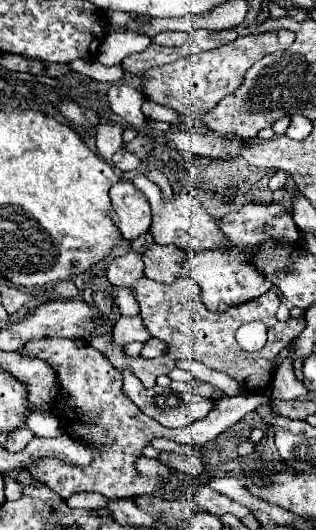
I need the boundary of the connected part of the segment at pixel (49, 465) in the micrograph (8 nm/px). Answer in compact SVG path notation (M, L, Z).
M34 339L28 341L18 353L26 357L38 357L46 361L54 373L58 383L58 397L52 401L54 415L58 417L62 431L82 441L84 445L90 445L94 451L94 461L86 467L72 467L64 461L58 461L54 457L32 461L26 469L30 477L46 487L50 487L56 495L60 495L64 501L74 493L100 493L106 499L134 499L140 495L152 495L162 489L164 479L162 477L146 477L136 471L136 459L142 457L142 449L150 445L152 439L164 437L176 443L184 445L204 445L212 439L216 439L222 431L238 423L246 413L254 411L258 405L266 403L268 397L258 393L240 393L236 397L224 397L214 403L214 409L204 417L202 421L196 421L194 425L182 427L182 429L166 429L158 425L154 419L146 417L124 393L122 393L122 375L112 367L112 363L102 357L88 341L82 339Z

